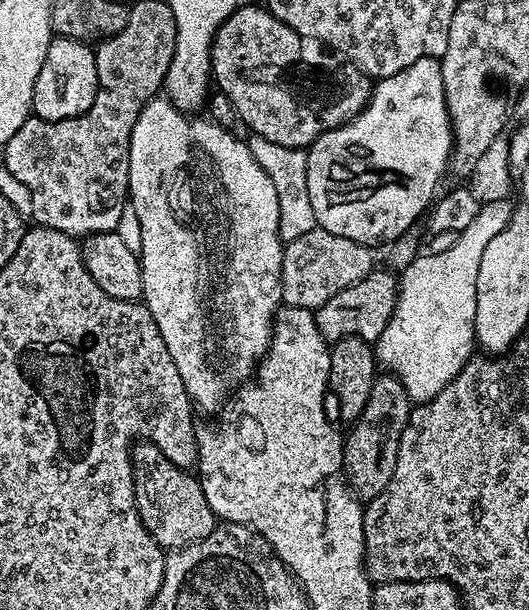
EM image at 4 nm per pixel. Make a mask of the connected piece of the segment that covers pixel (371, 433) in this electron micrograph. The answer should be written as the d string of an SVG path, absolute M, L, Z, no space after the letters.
M394 375L376 376L369 399L359 418L348 428L351 430L346 430L343 443L343 475L360 502L372 501L389 487L389 479L393 479L393 471L397 471L397 447L412 408L405 387Z

